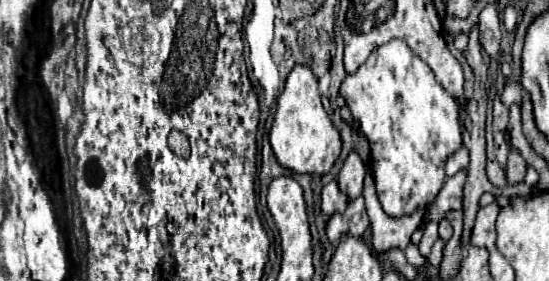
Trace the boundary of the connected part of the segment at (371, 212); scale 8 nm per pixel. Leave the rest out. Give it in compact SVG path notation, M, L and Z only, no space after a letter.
M371 171L365 173L363 199L365 199L369 223L371 223L371 247L373 247L373 251L383 253L383 251L389 251L393 247L405 249L413 231L421 225L421 219L423 219L427 209L423 207L423 209L419 209L419 213L411 213L411 215L399 217L399 219L387 217L387 213L383 213L383 207L379 205Z

